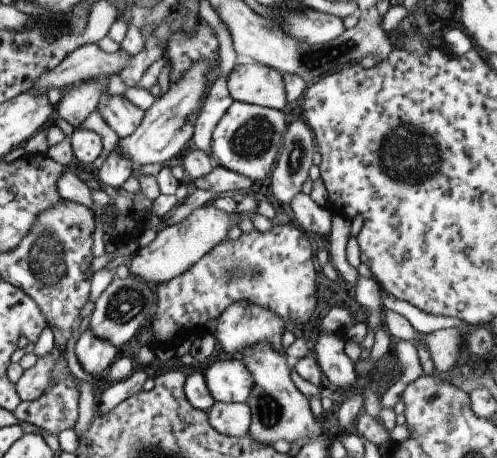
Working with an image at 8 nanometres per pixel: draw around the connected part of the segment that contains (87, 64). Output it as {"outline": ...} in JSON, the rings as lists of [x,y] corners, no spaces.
{"outline":[[[86,44],[65,57],[54,69],[43,73],[28,90],[35,96],[45,96],[49,89],[62,89],[90,78],[119,74],[128,66],[131,55],[123,50],[105,53],[97,44]]]}

